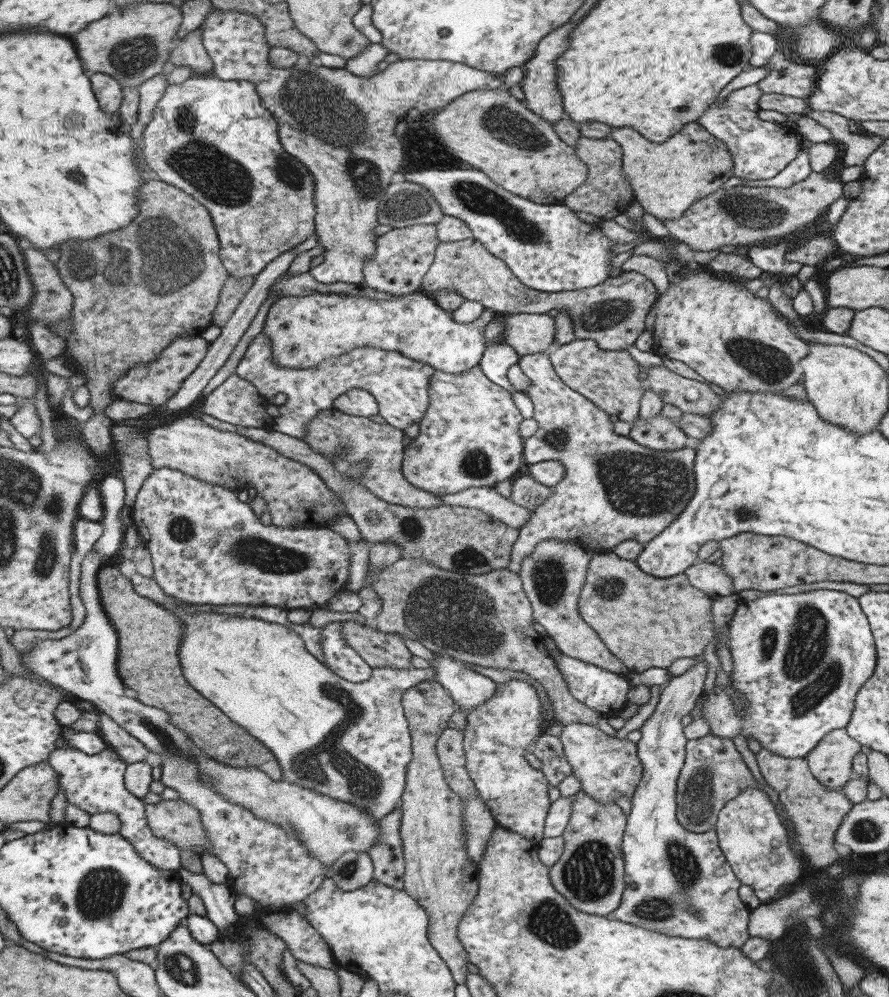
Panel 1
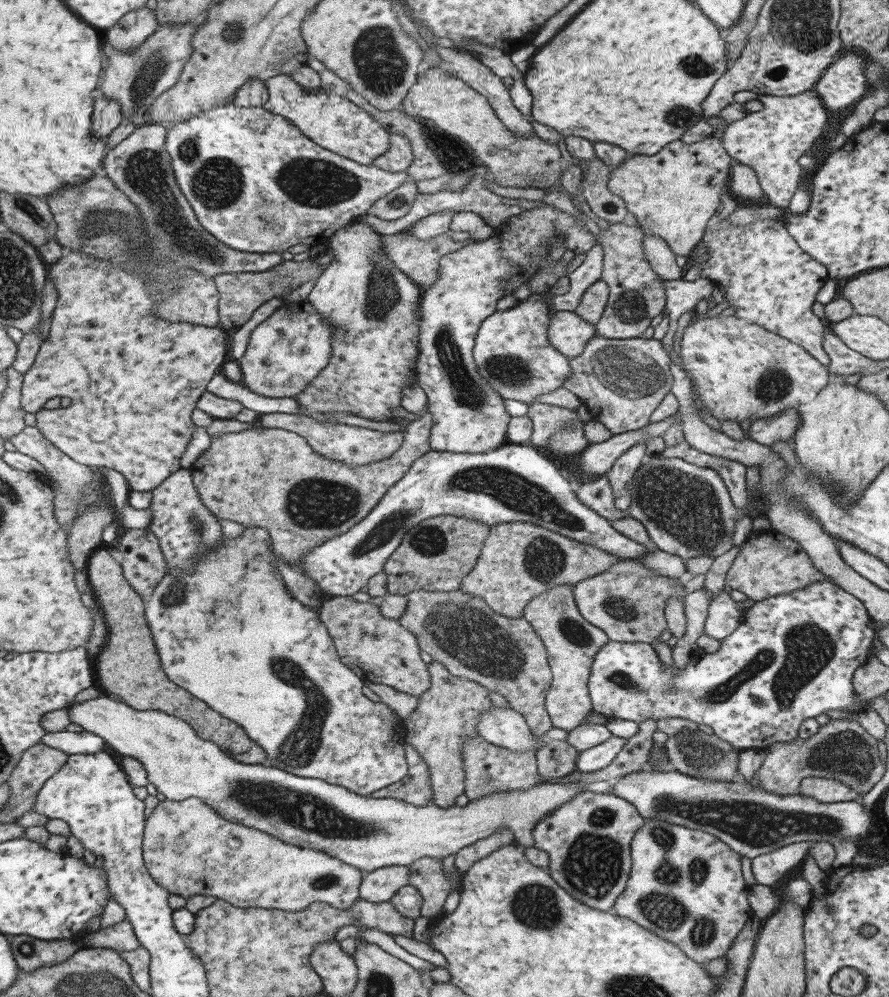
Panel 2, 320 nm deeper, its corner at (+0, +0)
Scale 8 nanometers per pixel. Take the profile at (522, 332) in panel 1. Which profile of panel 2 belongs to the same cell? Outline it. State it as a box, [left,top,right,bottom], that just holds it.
[548,312,595,358]

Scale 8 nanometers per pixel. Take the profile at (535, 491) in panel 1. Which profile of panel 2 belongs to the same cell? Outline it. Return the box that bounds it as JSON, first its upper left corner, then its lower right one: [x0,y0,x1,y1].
[574,474,628,521]

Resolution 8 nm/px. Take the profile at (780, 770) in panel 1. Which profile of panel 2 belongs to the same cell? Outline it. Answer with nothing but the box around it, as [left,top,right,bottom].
[799,777,860,802]

